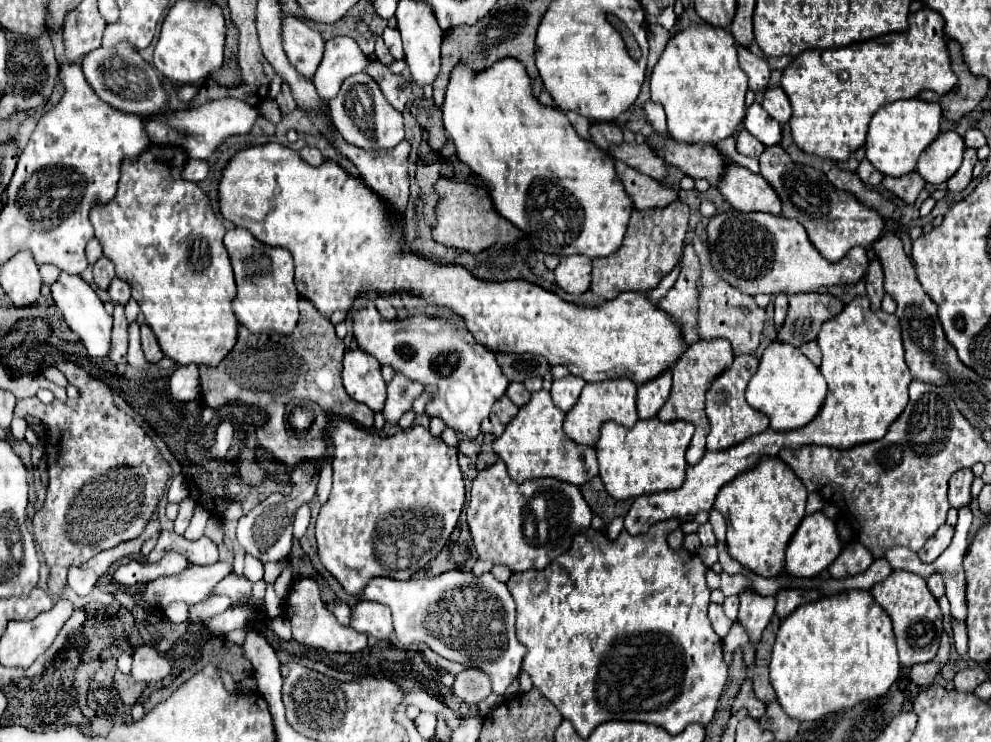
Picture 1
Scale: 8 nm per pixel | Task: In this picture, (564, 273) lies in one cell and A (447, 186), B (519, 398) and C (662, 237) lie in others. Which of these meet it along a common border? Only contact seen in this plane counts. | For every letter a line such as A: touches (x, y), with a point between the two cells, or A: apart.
A: apart
B: apart
C: touches (590, 273)

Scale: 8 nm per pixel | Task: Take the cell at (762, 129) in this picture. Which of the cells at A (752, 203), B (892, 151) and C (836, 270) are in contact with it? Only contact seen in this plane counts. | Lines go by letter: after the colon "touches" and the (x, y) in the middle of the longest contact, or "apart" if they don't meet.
A: apart
B: apart
C: apart

